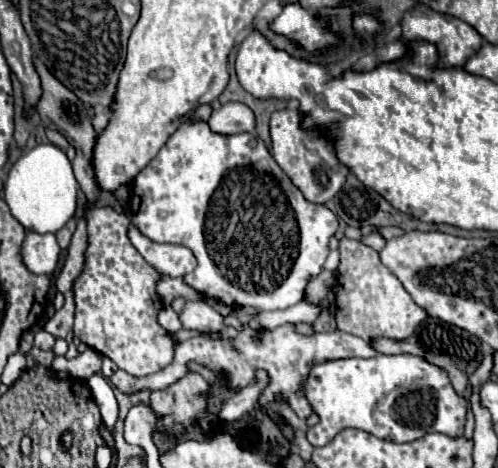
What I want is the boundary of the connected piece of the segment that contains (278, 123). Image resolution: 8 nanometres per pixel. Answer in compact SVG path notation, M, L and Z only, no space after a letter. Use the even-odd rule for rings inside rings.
M281 110L271 116L271 154L307 202L325 204L345 184L349 170L337 160L333 144L319 130L303 130L299 110Z

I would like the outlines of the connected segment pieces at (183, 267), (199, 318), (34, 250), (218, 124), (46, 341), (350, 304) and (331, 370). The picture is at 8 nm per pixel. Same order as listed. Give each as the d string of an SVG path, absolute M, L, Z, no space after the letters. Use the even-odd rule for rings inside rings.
M131 226L131 244L139 250L139 254L161 274L171 278L183 278L195 268L195 256L191 256L189 248L175 246L175 244L155 244L147 240L145 236L139 236L135 232L135 226Z
M187 302L183 312L179 314L181 322L189 330L199 330L199 332L217 332L225 328L223 316L211 308L205 302Z
M25 230L21 258L31 274L53 274L59 260L59 252L61 248L55 240L55 234L39 234L33 230Z
M227 102L209 118L213 132L223 134L241 134L241 132L255 132L255 114L249 106L241 102Z
M37 330L37 332L35 332L33 346L41 348L41 350L51 350L53 344L55 344L55 338L53 338L49 332L45 332L45 330Z
M339 240L339 268L337 268L337 292L335 292L335 320L337 328L355 334L363 340L393 338L405 340L425 320L427 312L413 302L401 280L389 272L379 260L379 252L361 240Z
M413 354L319 362L309 370L305 398L319 416L319 422L307 428L313 446L325 446L345 428L359 428L393 442L413 442L429 432L459 438L467 420L467 400L453 390L447 372Z

